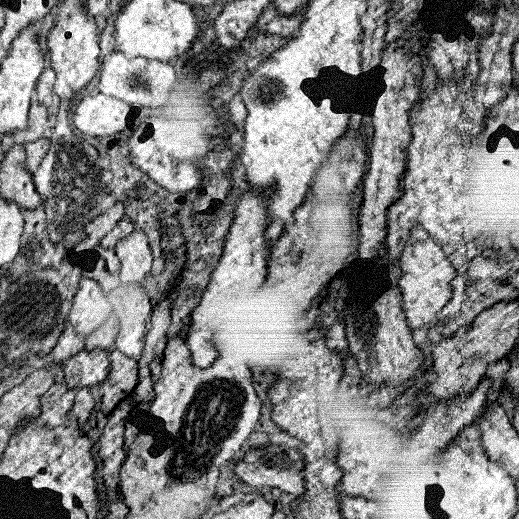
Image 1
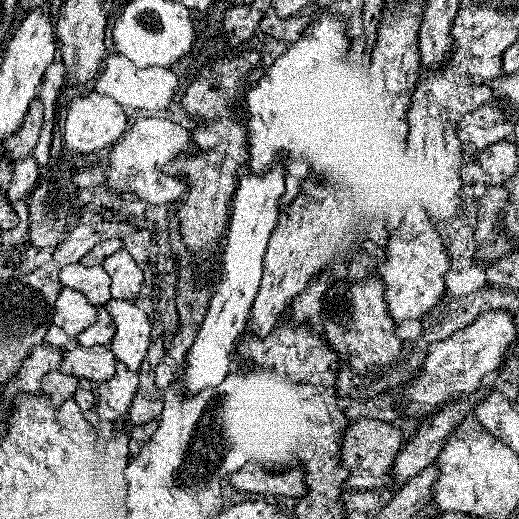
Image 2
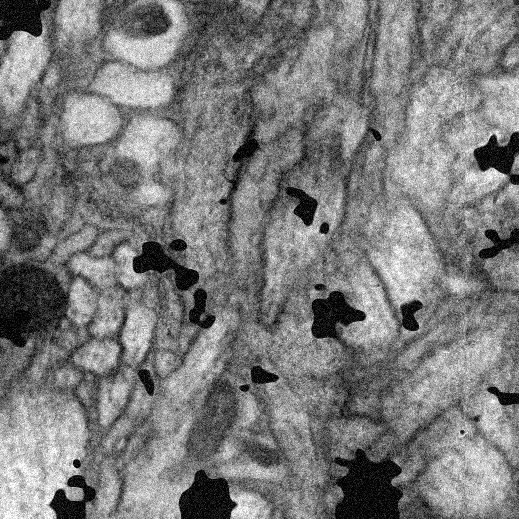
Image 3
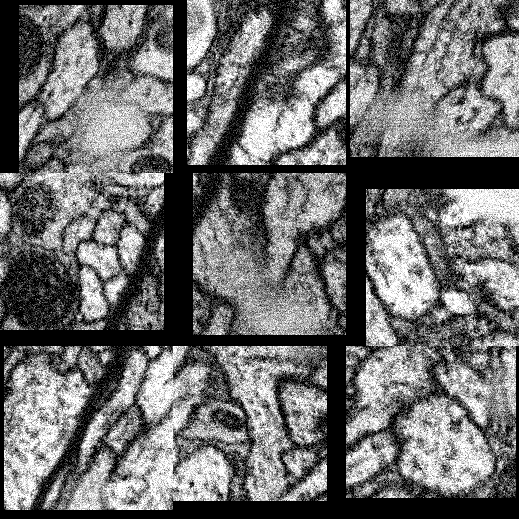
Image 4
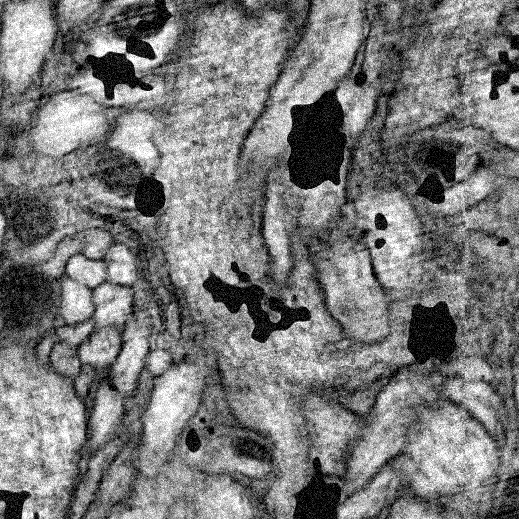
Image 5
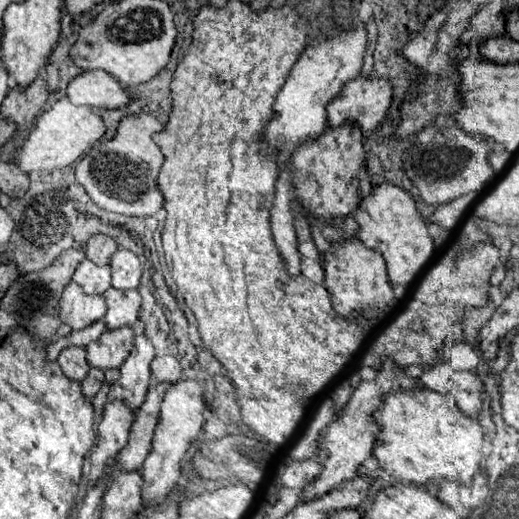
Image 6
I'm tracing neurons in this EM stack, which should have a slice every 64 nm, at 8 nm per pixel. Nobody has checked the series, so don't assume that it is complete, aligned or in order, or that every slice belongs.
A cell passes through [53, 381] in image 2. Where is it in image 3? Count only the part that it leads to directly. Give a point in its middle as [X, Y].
[65, 377]

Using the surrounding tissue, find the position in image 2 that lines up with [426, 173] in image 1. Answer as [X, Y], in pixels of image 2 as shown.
[427, 160]

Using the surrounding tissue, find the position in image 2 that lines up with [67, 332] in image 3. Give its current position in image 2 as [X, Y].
[56, 337]

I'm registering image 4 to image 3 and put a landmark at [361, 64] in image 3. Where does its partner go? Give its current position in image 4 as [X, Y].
[371, 35]

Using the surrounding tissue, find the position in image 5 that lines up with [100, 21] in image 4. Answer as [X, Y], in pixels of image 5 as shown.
[54, 2]

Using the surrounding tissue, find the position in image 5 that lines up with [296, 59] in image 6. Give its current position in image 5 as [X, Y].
[288, 54]

